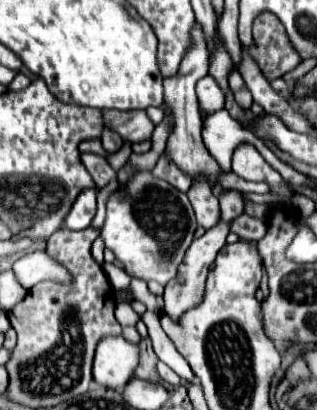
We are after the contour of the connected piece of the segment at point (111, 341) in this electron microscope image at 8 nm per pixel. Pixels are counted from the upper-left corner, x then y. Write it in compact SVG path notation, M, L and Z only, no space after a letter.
M122 334L104 336L98 342L94 356L94 380L106 388L122 390L130 378L134 378L134 370L140 362L138 344L128 342Z

